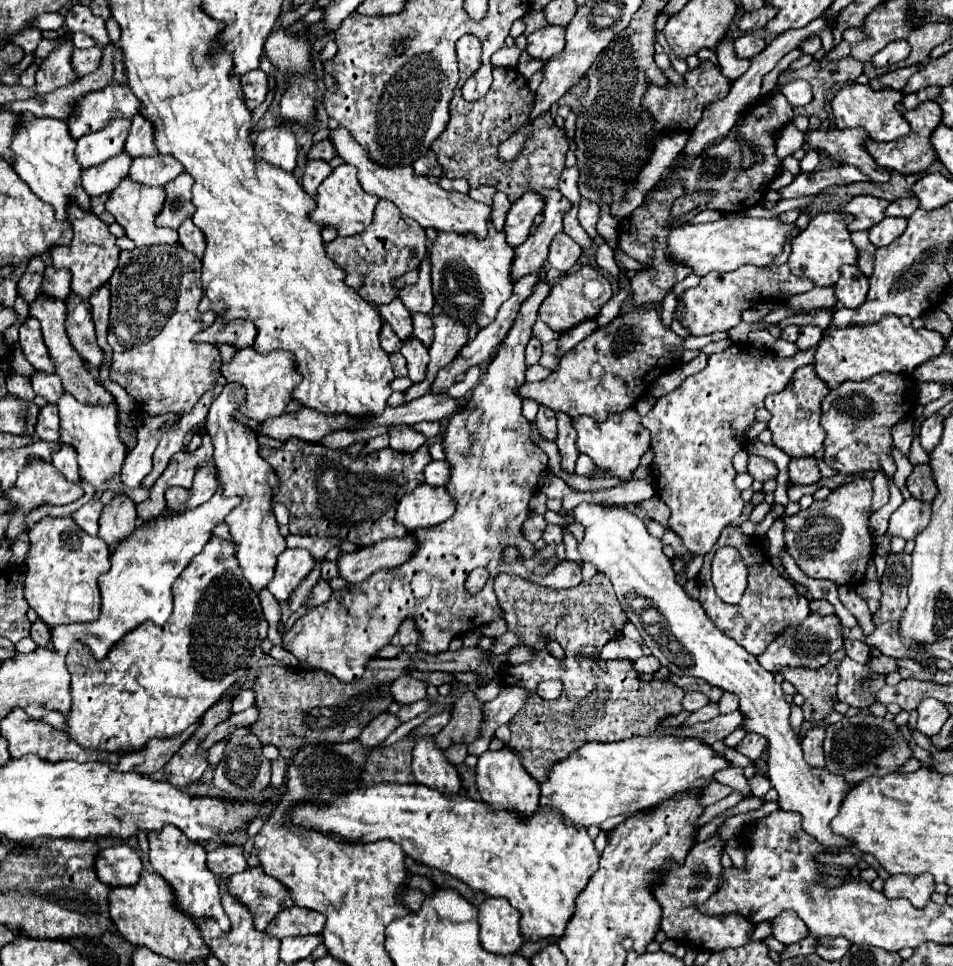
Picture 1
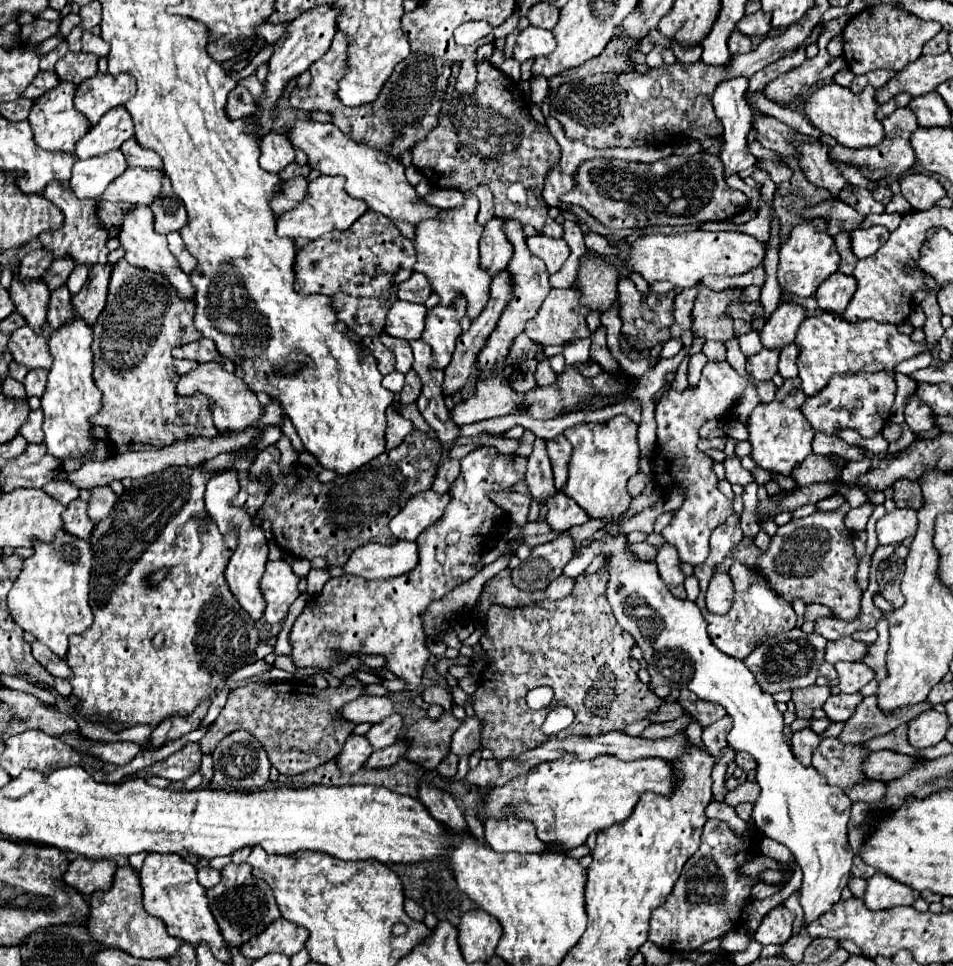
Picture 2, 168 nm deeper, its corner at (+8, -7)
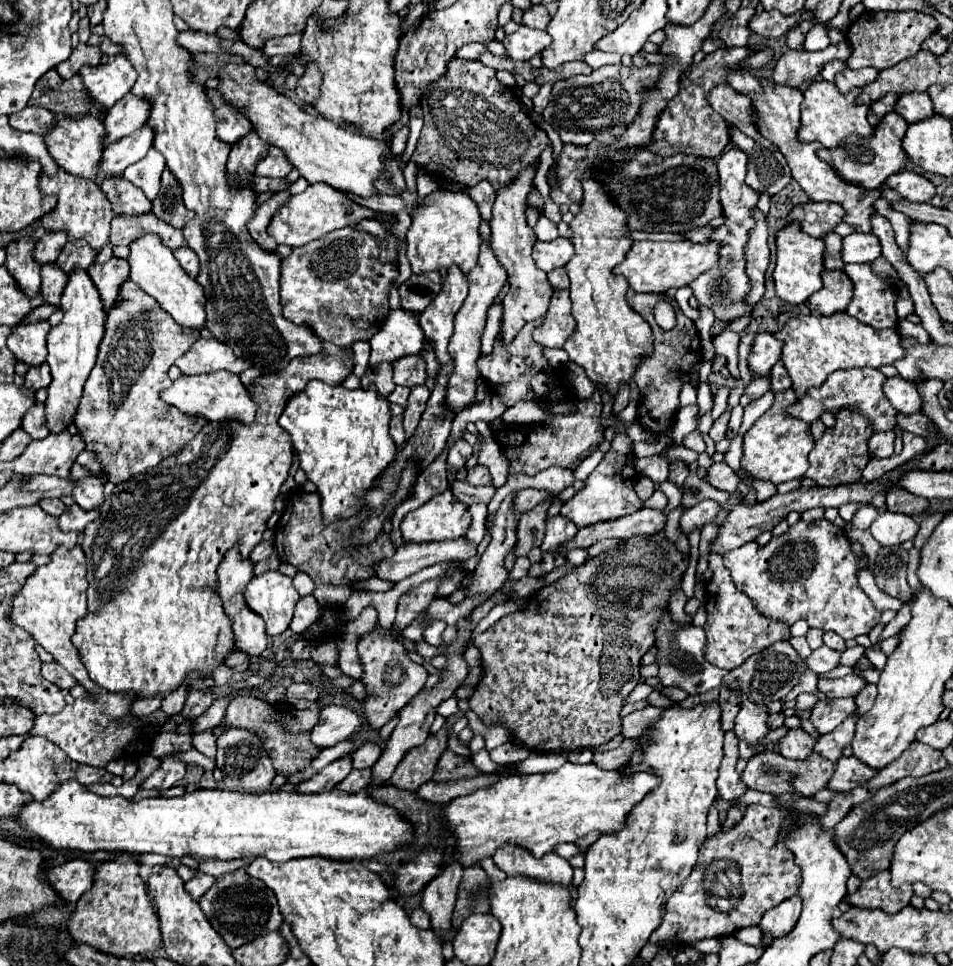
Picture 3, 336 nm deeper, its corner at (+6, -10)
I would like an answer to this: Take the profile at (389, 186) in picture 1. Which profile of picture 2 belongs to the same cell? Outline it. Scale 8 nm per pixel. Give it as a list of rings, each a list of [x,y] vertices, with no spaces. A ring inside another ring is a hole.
[[[296,121],[290,129],[290,141],[294,147],[300,147],[308,155],[308,163],[312,169],[318,169],[322,175],[344,175],[346,177],[346,191],[366,201],[372,211],[386,215],[388,219],[402,219],[412,225],[420,221],[440,217],[442,209],[426,203],[416,189],[408,183],[404,165],[400,159],[386,157],[384,153],[370,149],[366,145],[354,143],[348,139],[336,125],[332,123],[316,123],[316,121]]]

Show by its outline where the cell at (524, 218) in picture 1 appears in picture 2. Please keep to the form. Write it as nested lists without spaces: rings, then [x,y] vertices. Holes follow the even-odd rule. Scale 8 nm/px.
[[[494,217],[484,227],[484,235],[480,239],[480,265],[490,269],[492,275],[506,269],[510,257],[512,257],[512,245],[506,239],[506,233],[502,231],[506,219]]]

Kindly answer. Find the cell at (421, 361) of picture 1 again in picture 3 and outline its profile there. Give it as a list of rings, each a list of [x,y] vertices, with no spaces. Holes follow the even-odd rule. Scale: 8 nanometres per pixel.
[[[416,386],[412,392],[410,392],[410,398],[408,398],[408,406],[404,410],[404,432],[406,432],[406,442],[410,440],[410,436],[414,434],[418,422],[420,422],[420,416],[426,408],[426,402],[430,398],[430,390],[426,386]]]

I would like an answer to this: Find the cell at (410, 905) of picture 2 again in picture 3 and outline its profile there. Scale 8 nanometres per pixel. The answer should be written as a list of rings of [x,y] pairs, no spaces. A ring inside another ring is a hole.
[[[418,908],[418,910],[412,912],[410,922],[412,922],[416,928],[420,928],[420,930],[428,930],[428,928],[430,928],[430,916],[428,916],[422,908]]]

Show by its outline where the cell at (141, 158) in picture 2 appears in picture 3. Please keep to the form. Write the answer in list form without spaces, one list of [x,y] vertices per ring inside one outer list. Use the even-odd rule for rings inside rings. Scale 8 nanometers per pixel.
[[[152,148],[142,160],[138,160],[130,168],[126,168],[126,172],[122,176],[126,176],[126,180],[130,180],[134,186],[138,186],[146,194],[146,198],[150,202],[154,202],[154,198],[158,196],[158,190],[160,190],[160,174],[164,168],[166,168],[164,156]]]

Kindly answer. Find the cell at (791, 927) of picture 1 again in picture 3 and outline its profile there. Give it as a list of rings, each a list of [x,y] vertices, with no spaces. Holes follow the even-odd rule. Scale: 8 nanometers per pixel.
[[[792,896],[790,900],[784,900],[782,904],[770,908],[764,916],[762,916],[762,922],[760,922],[760,930],[764,934],[772,934],[774,938],[780,938],[780,936],[786,936],[798,916],[800,916],[800,906],[802,906],[802,900],[800,896]]]

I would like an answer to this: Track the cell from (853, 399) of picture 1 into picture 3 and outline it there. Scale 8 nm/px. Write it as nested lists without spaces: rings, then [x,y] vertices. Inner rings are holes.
[[[854,368],[854,370],[838,370],[832,372],[822,386],[818,388],[810,388],[810,392],[806,392],[802,398],[798,398],[790,408],[786,408],[786,412],[794,418],[800,418],[804,422],[814,422],[818,420],[826,410],[830,412],[838,412],[842,406],[854,404],[874,426],[874,432],[886,432],[886,430],[894,430],[896,426],[896,410],[892,408],[892,404],[886,400],[884,392],[882,392],[882,384],[884,384],[886,376],[880,370],[874,368]]]

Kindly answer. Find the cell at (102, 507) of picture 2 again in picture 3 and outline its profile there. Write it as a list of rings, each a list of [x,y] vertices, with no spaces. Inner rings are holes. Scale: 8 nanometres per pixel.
[[[86,476],[86,478],[80,478],[76,480],[76,486],[74,486],[74,502],[84,508],[84,510],[90,510],[90,508],[98,508],[104,500],[104,484],[100,478],[96,476]]]

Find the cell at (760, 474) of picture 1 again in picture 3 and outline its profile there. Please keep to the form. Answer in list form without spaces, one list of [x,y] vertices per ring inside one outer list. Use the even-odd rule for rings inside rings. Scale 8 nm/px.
[[[720,462],[720,464],[712,464],[708,468],[708,474],[704,478],[710,486],[714,486],[716,490],[722,490],[722,492],[734,492],[736,486],[740,484],[740,478],[736,476],[736,472],[726,464],[726,462]]]

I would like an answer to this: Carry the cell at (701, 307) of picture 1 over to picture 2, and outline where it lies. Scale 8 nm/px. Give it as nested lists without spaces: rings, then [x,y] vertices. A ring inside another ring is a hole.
[[[702,281],[696,285],[698,295],[692,309],[692,335],[714,341],[732,339],[732,319],[728,315],[728,305],[738,301],[742,287],[728,287],[724,291],[714,291]]]

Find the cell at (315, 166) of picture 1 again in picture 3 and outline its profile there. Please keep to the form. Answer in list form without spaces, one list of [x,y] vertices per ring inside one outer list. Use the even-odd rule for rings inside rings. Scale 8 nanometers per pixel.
[[[282,190],[282,192],[274,194],[268,202],[264,202],[264,204],[254,212],[254,216],[252,216],[250,222],[248,222],[248,232],[250,232],[250,236],[252,236],[254,242],[258,242],[260,248],[266,250],[266,252],[276,250],[276,246],[278,246],[278,244],[272,240],[272,236],[268,236],[268,232],[266,232],[266,228],[268,228],[268,224],[270,224],[270,218],[274,216],[274,212],[276,212],[282,204],[286,204],[288,198],[290,198],[290,192],[288,192],[288,190]]]

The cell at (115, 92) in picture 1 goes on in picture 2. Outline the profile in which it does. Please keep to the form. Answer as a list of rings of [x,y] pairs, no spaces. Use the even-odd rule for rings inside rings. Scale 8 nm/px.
[[[96,73],[94,77],[82,81],[78,85],[74,105],[88,119],[90,127],[94,127],[104,113],[112,107],[126,105],[136,95],[136,79],[122,73],[112,77],[110,73]]]

